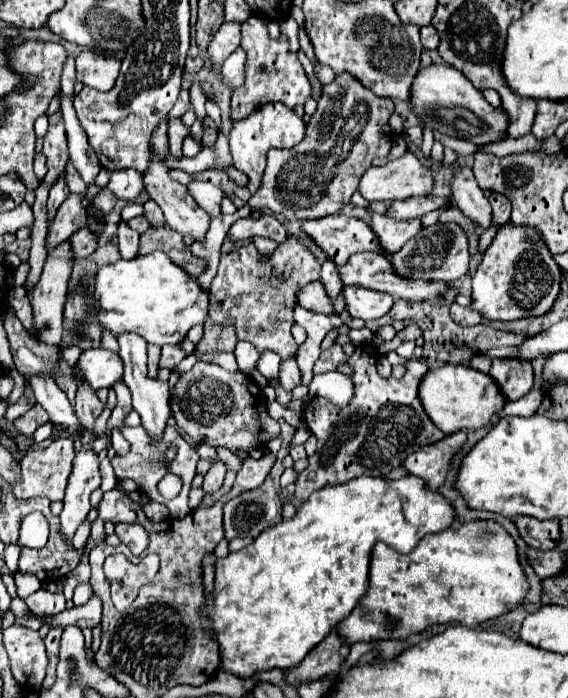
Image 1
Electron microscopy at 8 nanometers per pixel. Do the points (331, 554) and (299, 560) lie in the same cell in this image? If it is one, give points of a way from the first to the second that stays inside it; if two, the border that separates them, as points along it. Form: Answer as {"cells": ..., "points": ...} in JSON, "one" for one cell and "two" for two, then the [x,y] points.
{"cells":"one","points":[[319,564]]}

